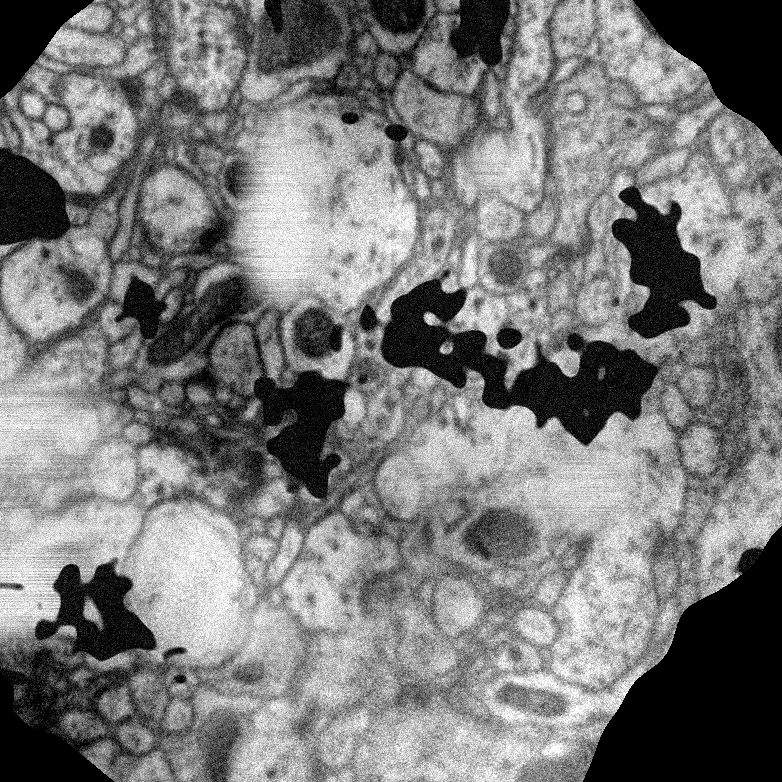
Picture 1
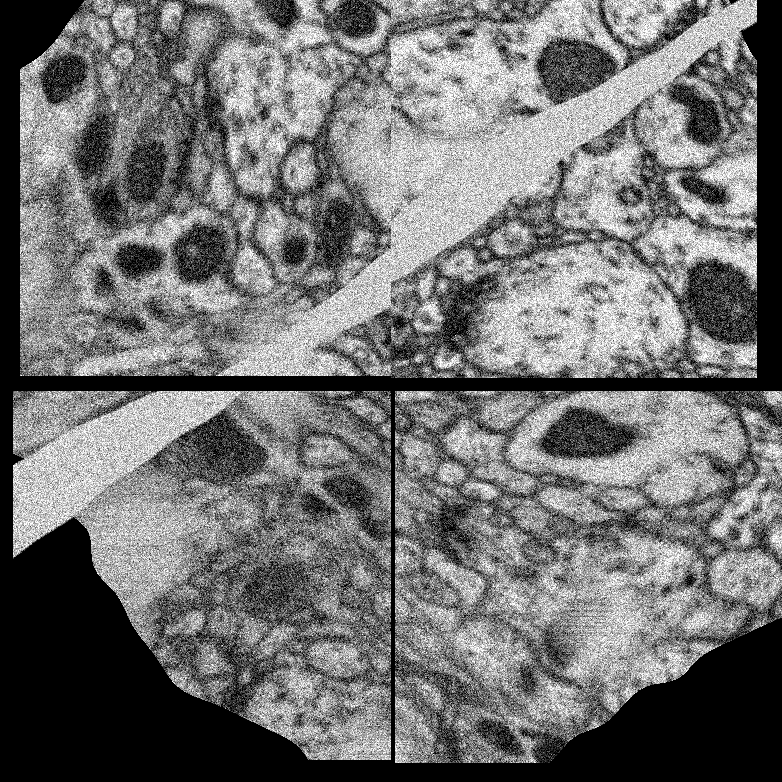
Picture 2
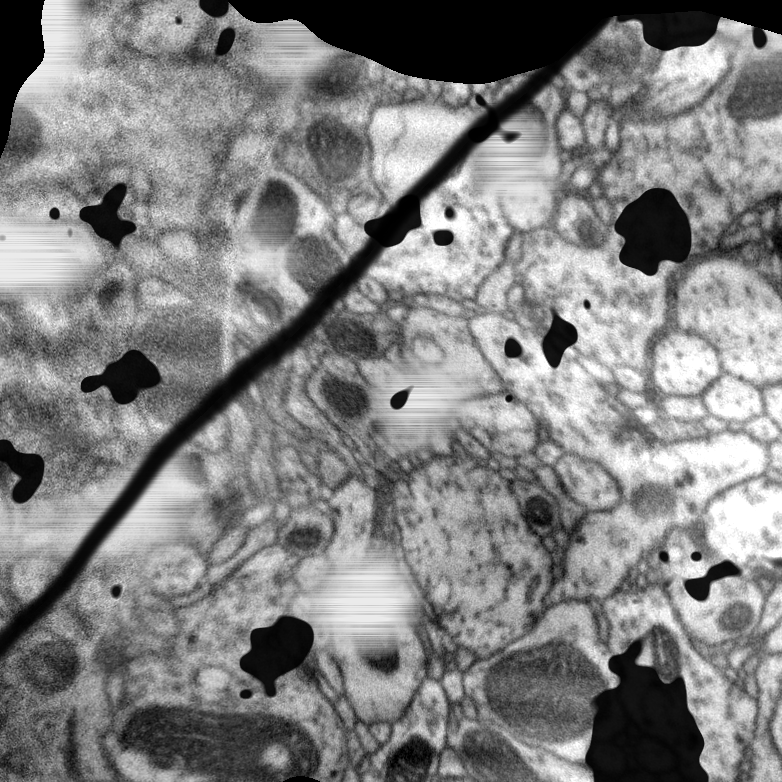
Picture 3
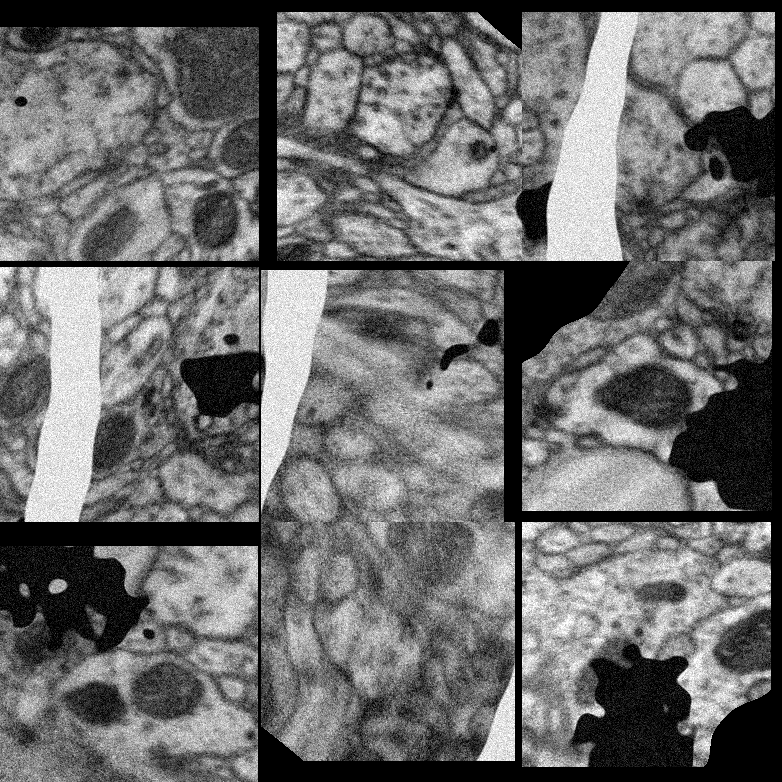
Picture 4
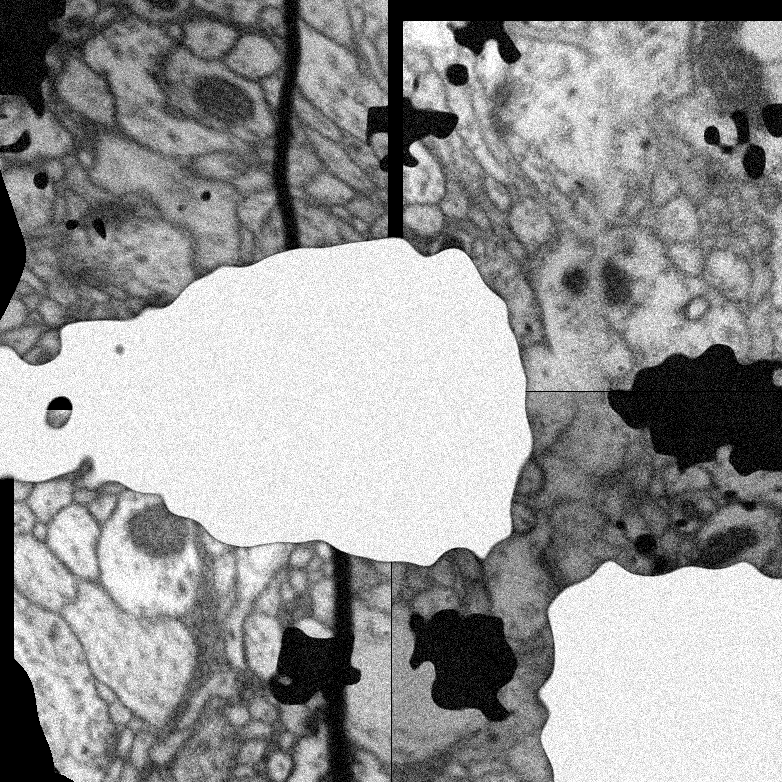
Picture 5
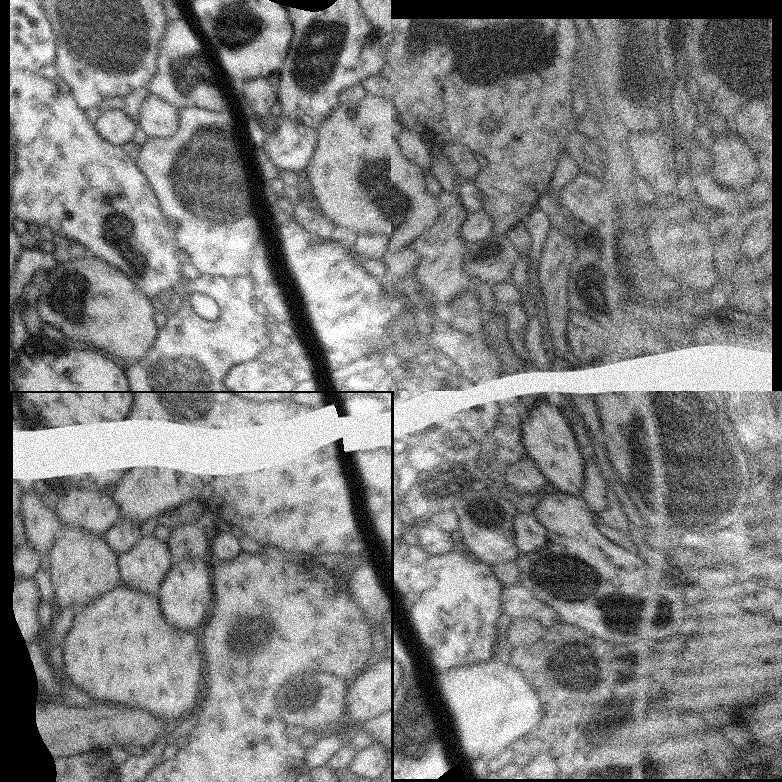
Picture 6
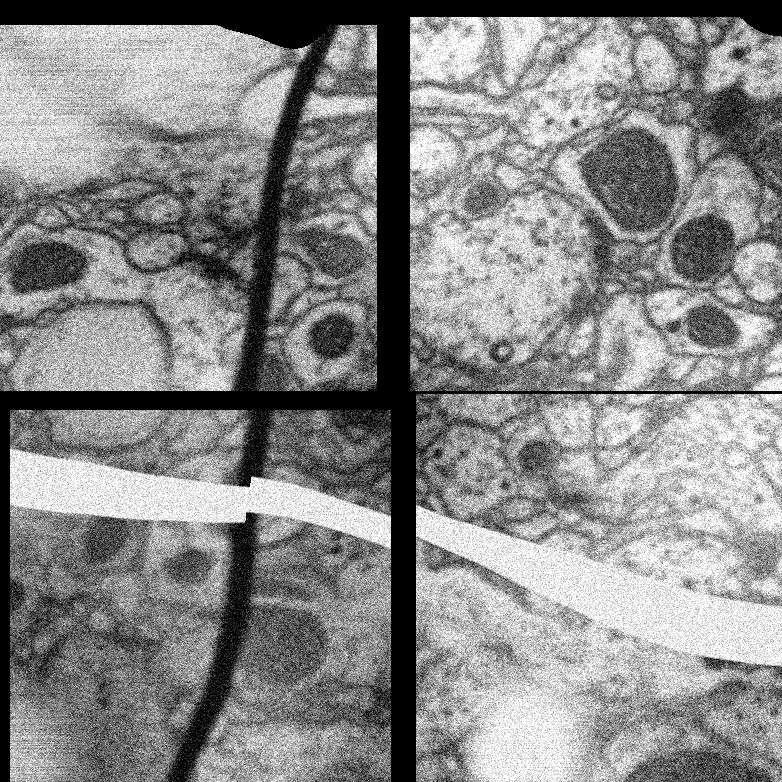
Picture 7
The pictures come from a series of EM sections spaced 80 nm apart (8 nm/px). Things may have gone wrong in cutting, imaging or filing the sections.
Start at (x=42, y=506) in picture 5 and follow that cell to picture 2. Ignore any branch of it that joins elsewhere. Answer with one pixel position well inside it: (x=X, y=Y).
(x=565, y=68)

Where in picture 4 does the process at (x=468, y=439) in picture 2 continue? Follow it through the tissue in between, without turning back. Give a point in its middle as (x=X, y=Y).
(x=188, y=478)

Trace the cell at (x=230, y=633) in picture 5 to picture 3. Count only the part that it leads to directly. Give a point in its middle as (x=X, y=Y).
(x=503, y=425)

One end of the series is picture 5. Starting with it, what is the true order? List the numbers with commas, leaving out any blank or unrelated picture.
5, 1, 7, 4, 3, 6, 2

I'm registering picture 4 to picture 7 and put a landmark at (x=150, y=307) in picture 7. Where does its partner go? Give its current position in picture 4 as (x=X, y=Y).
(x=705, y=490)

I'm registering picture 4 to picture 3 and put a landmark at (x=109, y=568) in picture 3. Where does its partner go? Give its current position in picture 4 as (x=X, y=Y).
(x=390, y=414)

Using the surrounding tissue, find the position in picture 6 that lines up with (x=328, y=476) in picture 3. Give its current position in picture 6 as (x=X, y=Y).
(x=465, y=314)

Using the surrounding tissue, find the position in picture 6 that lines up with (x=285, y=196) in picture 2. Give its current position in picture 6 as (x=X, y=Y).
(x=462, y=548)

